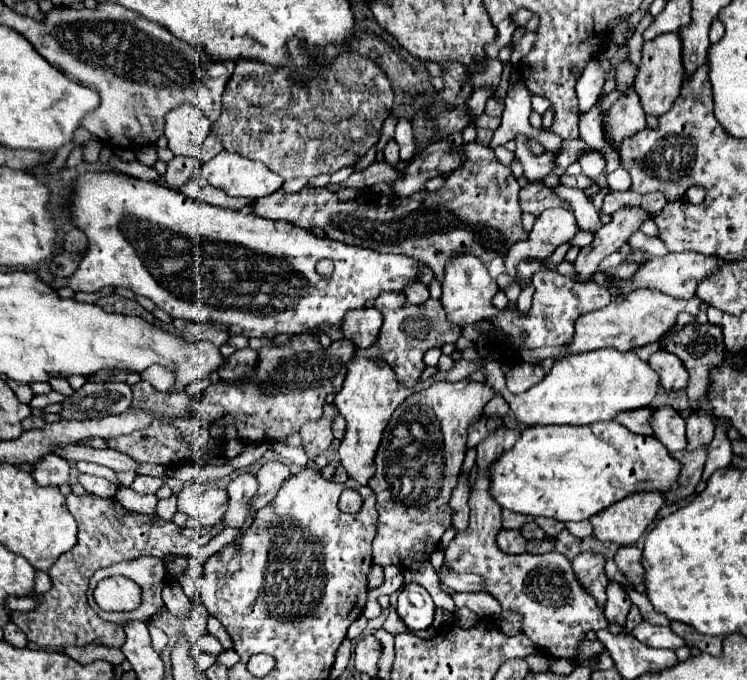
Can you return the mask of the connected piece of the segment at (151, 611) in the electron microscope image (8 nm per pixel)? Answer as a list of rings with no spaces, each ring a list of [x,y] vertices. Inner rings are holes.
[[[139,557],[139,559],[135,559],[135,561],[123,561],[123,563],[119,563],[119,565],[111,565],[111,567],[99,569],[99,571],[95,571],[95,575],[93,575],[91,581],[89,581],[89,588],[86,592],[88,603],[99,617],[105,619],[105,621],[111,621],[111,623],[117,623],[117,625],[125,625],[125,623],[129,623],[129,621],[145,621],[145,623],[147,623],[151,617],[159,615],[159,613],[163,611],[163,607],[165,607],[165,603],[163,603],[163,599],[161,599],[161,589],[165,587],[165,575],[167,575],[165,563],[163,563],[163,559],[159,559],[159,557]],[[111,575],[129,577],[131,581],[135,581],[135,583],[143,589],[143,601],[141,601],[141,605],[139,605],[135,611],[106,612],[97,605],[93,597],[93,589],[95,589],[95,585],[97,585],[101,579],[111,577]]]

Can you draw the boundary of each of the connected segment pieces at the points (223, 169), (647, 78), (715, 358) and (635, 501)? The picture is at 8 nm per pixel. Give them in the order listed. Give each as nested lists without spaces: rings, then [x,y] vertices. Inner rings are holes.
[[[221,151],[211,161],[203,163],[203,177],[227,195],[247,199],[267,197],[283,185],[283,177],[263,163],[229,151]]]
[[[667,33],[663,37],[655,37],[655,41],[647,41],[643,45],[643,59],[635,77],[635,91],[641,99],[641,107],[645,115],[665,115],[675,99],[681,93],[683,85],[683,65],[681,65],[681,41],[677,33]]]
[[[687,323],[683,329],[673,331],[673,333],[667,333],[667,335],[663,337],[661,345],[663,345],[665,351],[675,353],[675,355],[683,361],[683,365],[685,365],[685,369],[687,369],[687,373],[689,373],[689,383],[687,383],[687,389],[685,389],[685,391],[687,391],[687,397],[689,397],[691,403],[693,403],[693,401],[701,403],[701,401],[705,399],[705,395],[707,395],[709,367],[721,365],[723,359],[725,359],[725,355],[727,355],[727,349],[725,349],[725,343],[723,343],[723,331],[721,331],[721,327],[711,325],[711,323]]]
[[[655,491],[629,495],[611,505],[611,509],[603,509],[591,517],[593,535],[599,541],[631,545],[645,533],[663,503],[663,495]]]

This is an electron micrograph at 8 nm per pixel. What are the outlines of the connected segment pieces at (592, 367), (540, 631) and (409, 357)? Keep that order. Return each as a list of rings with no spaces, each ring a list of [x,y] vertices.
[[[613,347],[581,355],[567,355],[551,367],[553,371],[547,373],[541,383],[521,395],[509,393],[505,374],[500,368],[498,361],[483,363],[483,371],[487,373],[486,383],[499,392],[505,401],[509,401],[517,421],[525,425],[591,425],[597,421],[611,421],[615,413],[651,407],[659,387],[659,375],[649,367],[647,361],[639,359],[633,351],[621,353]]]
[[[501,425],[477,445],[479,471],[469,499],[469,527],[457,533],[445,549],[445,563],[451,565],[457,573],[475,573],[483,577],[483,591],[493,595],[503,609],[519,613],[523,617],[523,633],[535,643],[541,653],[555,659],[575,659],[579,657],[577,645],[585,639],[587,631],[607,629],[609,621],[603,615],[603,609],[595,605],[597,601],[577,581],[571,561],[557,551],[545,555],[507,555],[497,547],[495,541],[497,533],[501,531],[501,509],[499,505],[495,505],[495,501],[491,501],[491,495],[487,493],[487,469],[505,449],[509,449],[517,441],[517,433],[517,427]]]
[[[381,293],[375,299],[375,307],[383,313],[381,335],[375,341],[375,345],[361,351],[361,355],[385,359],[387,365],[395,371],[399,385],[403,385],[403,387],[417,385],[417,381],[425,369],[423,355],[427,349],[441,347],[445,343],[457,343],[457,339],[461,337],[461,327],[447,321],[447,317],[443,313],[443,305],[439,305],[439,301],[429,299],[421,305],[411,305],[411,303],[407,303],[403,293]]]

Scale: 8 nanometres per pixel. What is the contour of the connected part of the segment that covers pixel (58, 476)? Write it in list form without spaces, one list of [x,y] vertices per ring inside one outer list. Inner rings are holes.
[[[47,455],[33,465],[31,477],[37,485],[61,485],[69,479],[69,465],[57,455]]]

